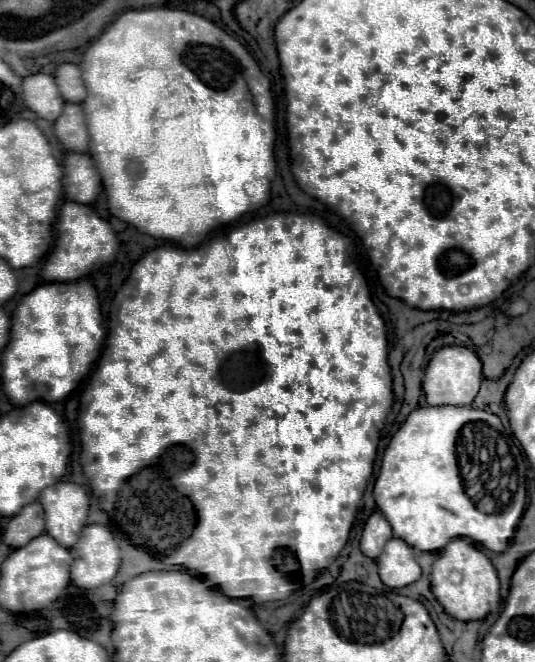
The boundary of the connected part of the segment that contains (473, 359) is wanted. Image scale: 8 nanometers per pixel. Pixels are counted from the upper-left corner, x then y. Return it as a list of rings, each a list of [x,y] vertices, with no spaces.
[[[445,346],[439,348],[427,364],[423,376],[423,392],[429,406],[471,406],[481,386],[481,360],[471,348],[465,346]]]

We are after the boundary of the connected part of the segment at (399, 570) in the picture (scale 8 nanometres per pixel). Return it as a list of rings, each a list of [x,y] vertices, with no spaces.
[[[391,538],[383,554],[377,558],[381,582],[389,588],[403,588],[421,578],[421,568],[415,562],[413,548],[401,538]]]

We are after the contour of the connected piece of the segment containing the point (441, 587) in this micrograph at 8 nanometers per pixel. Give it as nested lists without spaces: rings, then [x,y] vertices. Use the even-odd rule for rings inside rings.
[[[457,538],[449,542],[437,560],[433,562],[431,572],[431,592],[445,608],[445,612],[457,620],[483,620],[489,612],[499,608],[499,580],[491,560],[469,540]]]

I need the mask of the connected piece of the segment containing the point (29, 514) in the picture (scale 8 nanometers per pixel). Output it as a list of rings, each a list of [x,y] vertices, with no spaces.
[[[39,502],[27,504],[17,516],[13,516],[7,522],[5,534],[3,534],[3,542],[9,548],[21,548],[25,546],[29,540],[33,540],[35,536],[43,534],[45,522],[43,522],[43,508]]]

